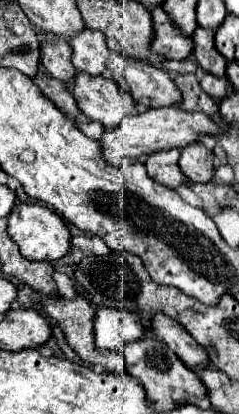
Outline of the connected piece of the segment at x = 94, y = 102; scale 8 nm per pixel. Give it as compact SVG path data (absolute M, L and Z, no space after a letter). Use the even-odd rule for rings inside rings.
M77 73L73 95L79 109L89 119L103 123L105 129L117 129L127 115L137 115L135 101L127 99L121 85L107 77L89 77L87 73Z

